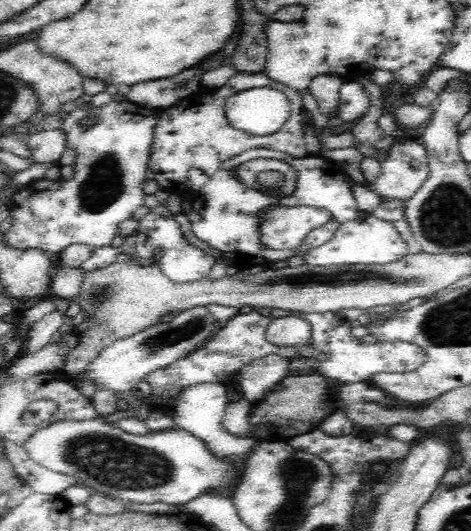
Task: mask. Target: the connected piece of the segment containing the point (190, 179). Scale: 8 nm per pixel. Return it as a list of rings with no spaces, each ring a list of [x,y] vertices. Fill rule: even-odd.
[[[240,72],[228,80],[220,89],[201,90],[196,95],[189,95],[187,99],[178,102],[172,107],[161,110],[156,118],[159,123],[154,129],[156,142],[153,144],[153,155],[150,158],[149,168],[154,171],[154,179],[160,188],[168,193],[178,194],[186,190],[198,192],[209,181],[210,177],[220,169],[220,166],[230,158],[236,158],[252,149],[270,149],[286,153],[294,158],[304,158],[310,154],[306,151],[304,139],[304,123],[302,113],[304,93],[284,83],[279,83],[265,75],[265,72]],[[272,87],[282,91],[291,99],[292,116],[282,127],[268,135],[256,135],[230,126],[226,114],[226,99],[236,93],[254,88]]]

